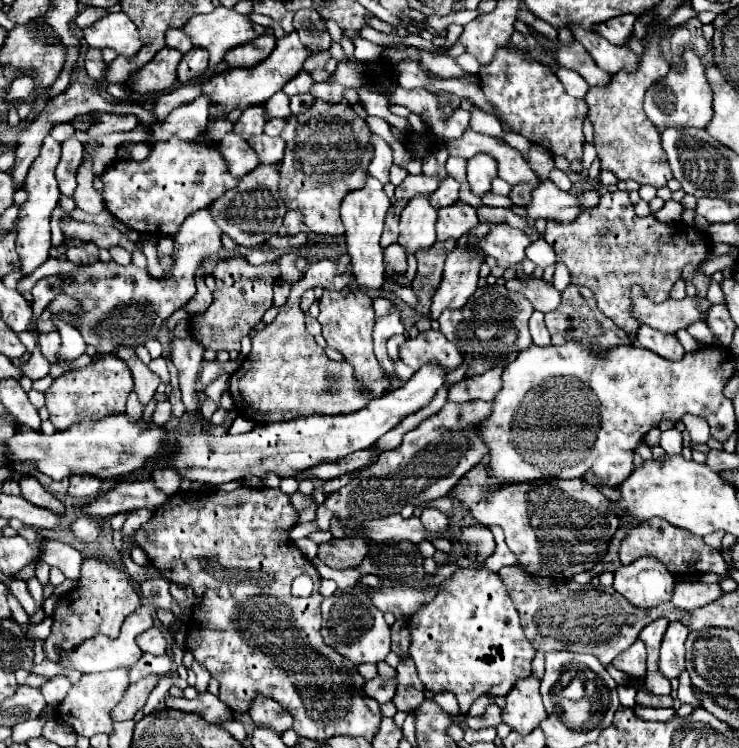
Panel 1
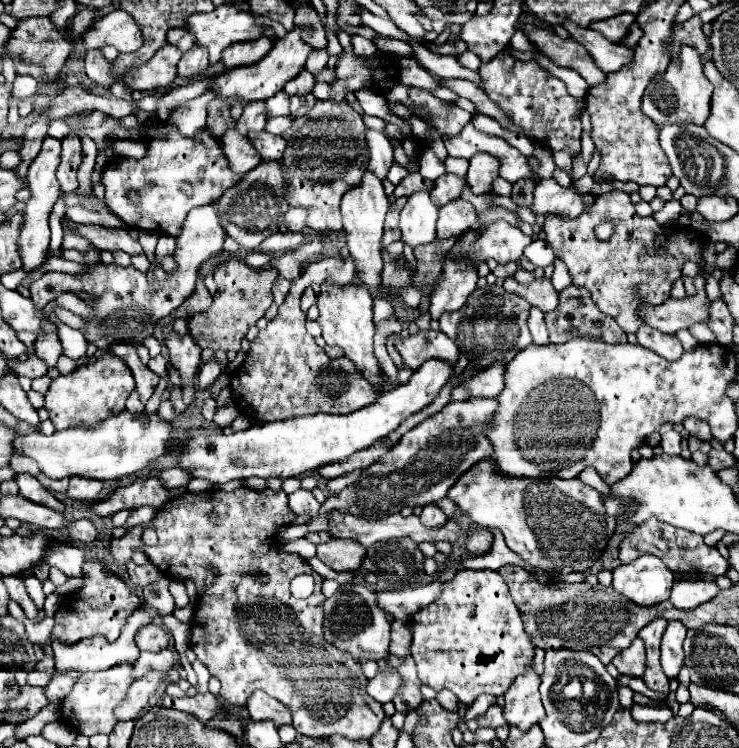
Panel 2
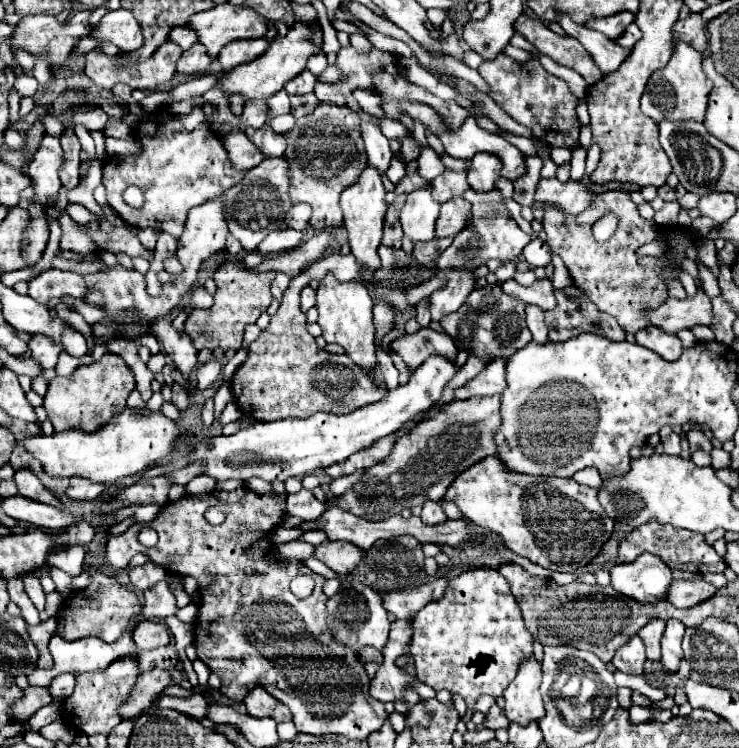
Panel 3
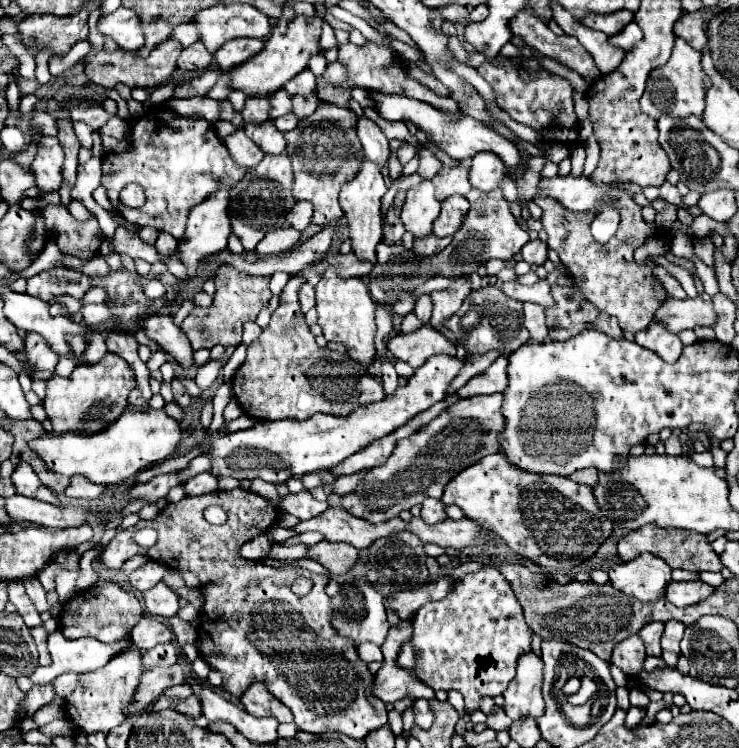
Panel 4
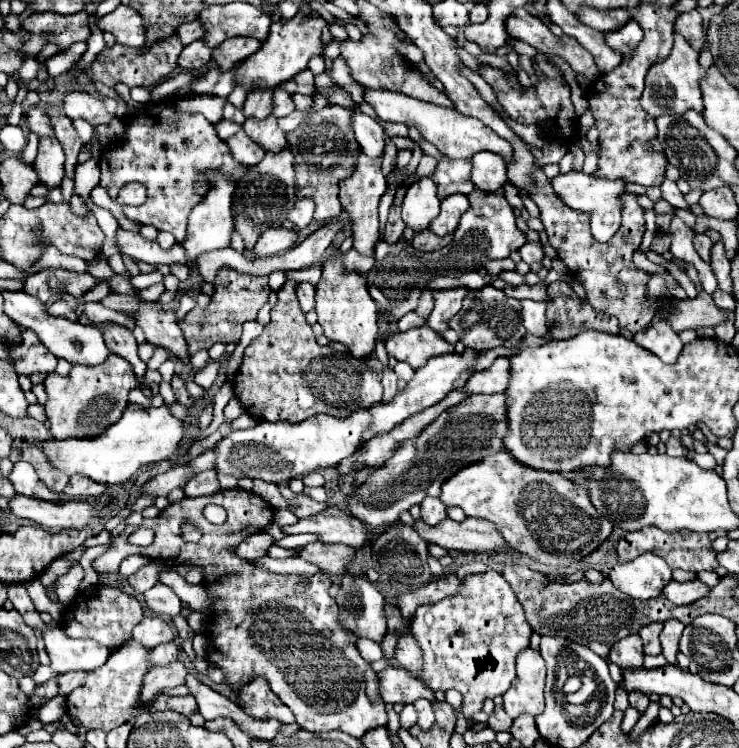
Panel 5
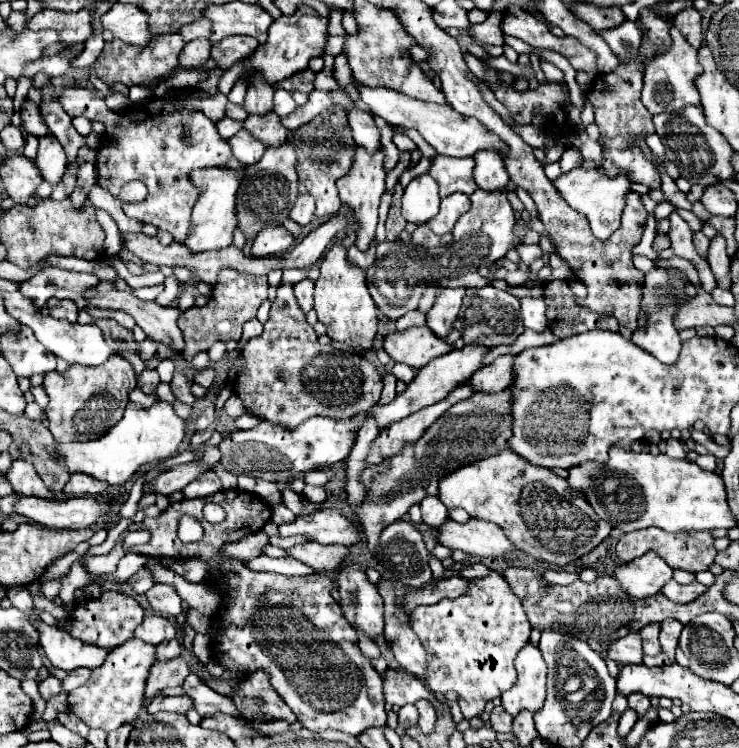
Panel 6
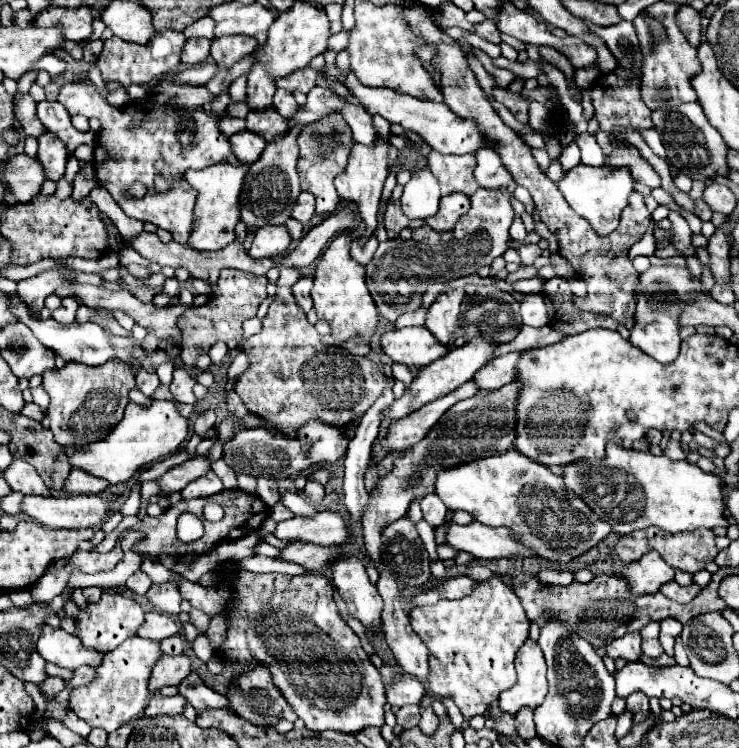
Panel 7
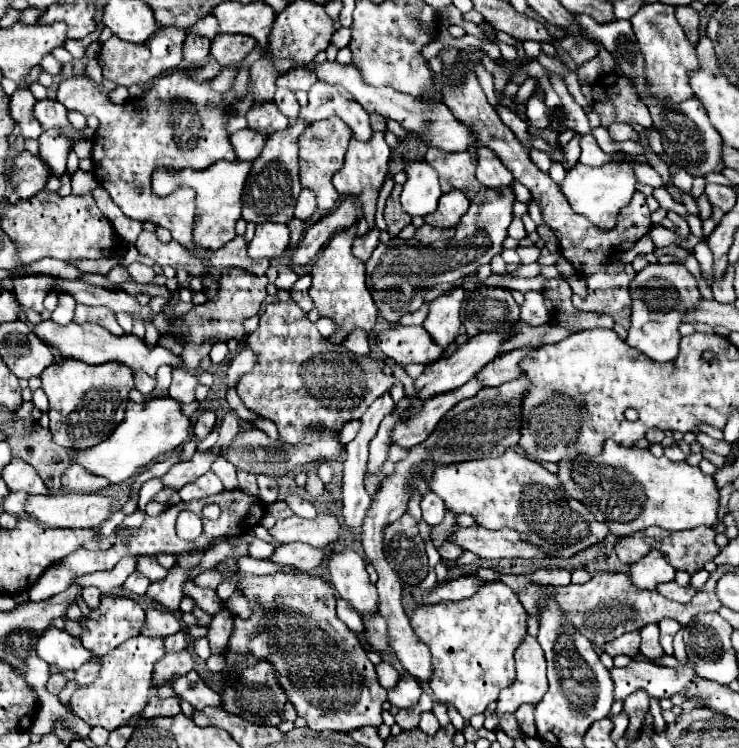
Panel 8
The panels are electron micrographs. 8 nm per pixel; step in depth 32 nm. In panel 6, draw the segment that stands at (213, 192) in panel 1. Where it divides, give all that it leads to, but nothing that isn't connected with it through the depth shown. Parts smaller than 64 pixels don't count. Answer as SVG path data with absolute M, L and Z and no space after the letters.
M82 86L66 88L60 96L60 104L70 118L84 116L90 122L102 122L106 130L110 130L106 144L98 152L98 184L112 196L118 196L126 182L144 182L148 188L146 200L142 204L124 204L124 214L142 224L154 224L158 230L170 232L176 242L186 240L190 228L190 212L198 200L198 188L190 182L190 172L196 168L212 166L244 170L244 166L232 156L228 142L220 138L216 124L202 112L192 112L192 126L184 126L180 114L150 116L144 110L116 114L106 108L104 100L98 98L94 88Z

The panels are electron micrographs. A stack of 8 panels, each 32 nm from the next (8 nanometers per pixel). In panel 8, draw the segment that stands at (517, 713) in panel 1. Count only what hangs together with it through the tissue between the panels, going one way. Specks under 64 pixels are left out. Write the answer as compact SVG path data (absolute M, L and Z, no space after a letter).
M526 636L514 654L516 658L516 682L498 696L498 712L514 714L522 704L536 706L548 690L546 660L540 652L536 638Z

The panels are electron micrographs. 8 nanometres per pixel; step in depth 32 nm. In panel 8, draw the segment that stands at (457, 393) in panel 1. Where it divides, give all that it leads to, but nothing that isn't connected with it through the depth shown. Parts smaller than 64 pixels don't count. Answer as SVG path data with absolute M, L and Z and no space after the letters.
M520 348L520 350L512 350L506 354L500 354L498 360L492 360L492 364L486 364L476 378L482 382L484 388L496 388L500 384L506 384L514 378L520 378L520 366L518 362L526 356L526 352L530 352L532 348Z

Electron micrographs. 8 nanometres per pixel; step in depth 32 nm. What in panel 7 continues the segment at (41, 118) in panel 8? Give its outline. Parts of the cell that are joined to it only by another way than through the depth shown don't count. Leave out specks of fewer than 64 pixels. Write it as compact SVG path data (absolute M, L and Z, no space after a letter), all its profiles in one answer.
M40 102L38 104L38 116L42 120L42 124L56 132L56 136L66 144L66 150L68 150L68 156L74 156L74 150L80 146L80 144L94 144L96 140L96 134L94 132L88 132L88 134L82 134L78 132L72 122L70 122L70 114L64 112L64 106L60 102Z

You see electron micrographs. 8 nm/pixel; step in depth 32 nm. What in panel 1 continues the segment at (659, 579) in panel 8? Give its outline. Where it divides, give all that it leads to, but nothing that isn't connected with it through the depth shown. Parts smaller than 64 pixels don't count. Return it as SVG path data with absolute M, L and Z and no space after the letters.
M644 556L614 572L614 590L636 608L654 608L672 598L672 578L664 564L652 556Z

